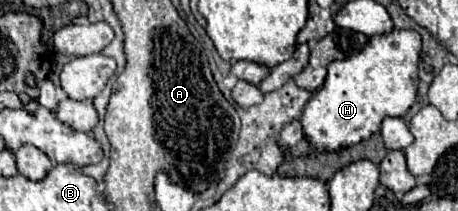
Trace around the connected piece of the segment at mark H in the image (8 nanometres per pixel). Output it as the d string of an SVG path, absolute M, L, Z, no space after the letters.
M392 30L390 34L370 38L358 56L332 62L322 88L312 92L300 116L304 138L312 150L334 152L354 146L380 132L380 124L386 116L406 114L416 100L420 54L422 42L418 32Z

